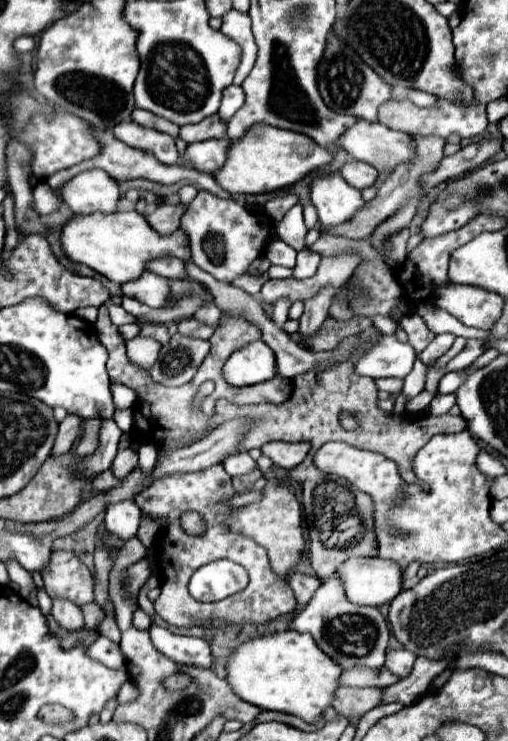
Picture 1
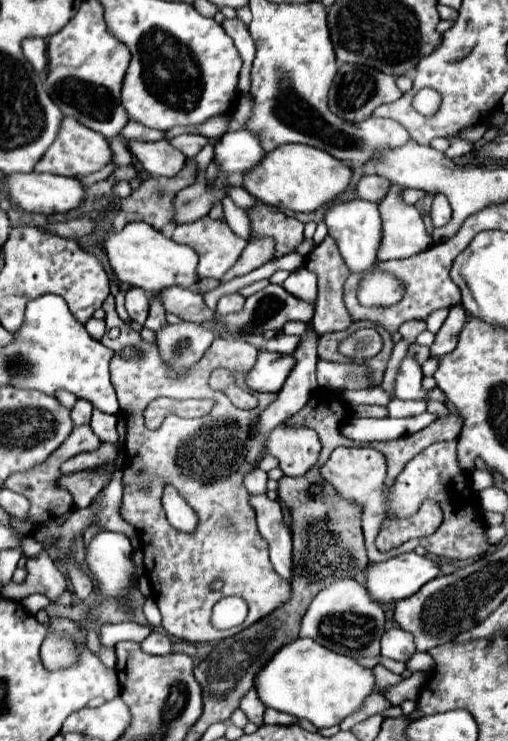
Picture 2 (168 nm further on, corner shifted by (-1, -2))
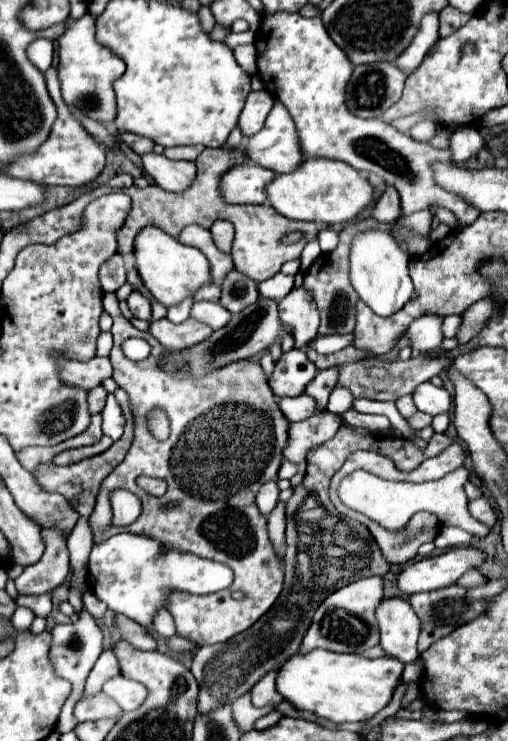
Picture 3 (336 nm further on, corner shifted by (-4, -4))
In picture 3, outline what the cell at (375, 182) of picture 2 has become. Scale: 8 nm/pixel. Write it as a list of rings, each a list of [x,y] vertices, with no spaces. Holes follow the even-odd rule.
[[[389,185],[373,207],[373,219],[377,219],[379,223],[391,223],[389,219],[397,219],[399,213],[401,213],[399,193],[395,191],[395,187]]]

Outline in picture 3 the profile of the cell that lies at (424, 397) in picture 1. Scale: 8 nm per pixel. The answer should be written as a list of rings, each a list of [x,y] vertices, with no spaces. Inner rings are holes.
[[[417,411],[415,415],[411,415],[409,419],[407,419],[407,423],[409,423],[409,427],[411,429],[423,429],[423,427],[427,427],[427,425],[431,425],[431,415],[425,415],[425,413],[421,413],[421,411]]]

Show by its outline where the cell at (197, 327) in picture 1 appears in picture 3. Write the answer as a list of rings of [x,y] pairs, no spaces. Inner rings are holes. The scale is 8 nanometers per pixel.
[[[317,335],[305,349],[315,349],[321,355],[329,355],[351,343],[353,343],[353,335],[325,335],[325,337]]]

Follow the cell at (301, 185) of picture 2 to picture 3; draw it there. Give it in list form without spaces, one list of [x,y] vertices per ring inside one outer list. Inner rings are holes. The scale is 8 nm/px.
[[[303,159],[301,165],[293,173],[275,175],[275,179],[267,185],[269,203],[285,217],[299,221],[315,221],[323,225],[331,223],[347,223],[353,219],[363,207],[371,203],[373,187],[361,177],[351,165],[335,161],[335,159]]]

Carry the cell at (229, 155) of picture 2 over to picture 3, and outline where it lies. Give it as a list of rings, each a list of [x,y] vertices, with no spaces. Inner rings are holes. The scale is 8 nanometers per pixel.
[[[275,101],[263,129],[245,141],[243,151],[249,161],[275,173],[293,171],[303,161],[295,125],[279,101]]]

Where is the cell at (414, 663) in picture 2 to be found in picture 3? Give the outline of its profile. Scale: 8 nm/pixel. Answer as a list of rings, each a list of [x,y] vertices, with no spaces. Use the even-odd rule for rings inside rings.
[[[313,649],[305,655],[297,653],[277,673],[277,691],[299,711],[309,711],[335,725],[345,721],[367,721],[389,705],[393,689],[401,683],[403,663],[395,657],[367,659],[363,655],[333,653]]]

